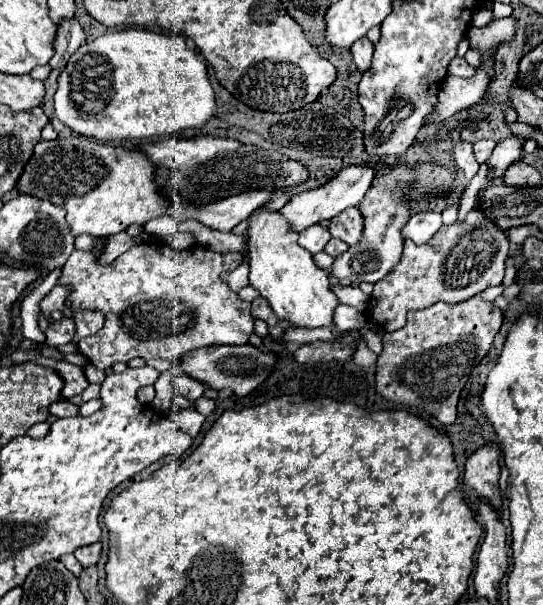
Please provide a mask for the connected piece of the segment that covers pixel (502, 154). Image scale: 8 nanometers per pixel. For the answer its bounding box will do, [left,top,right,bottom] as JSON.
[487,136,525,178]

